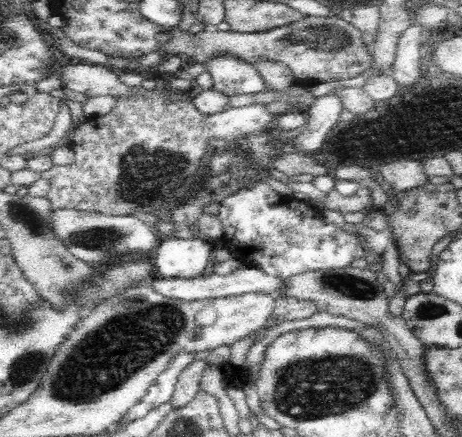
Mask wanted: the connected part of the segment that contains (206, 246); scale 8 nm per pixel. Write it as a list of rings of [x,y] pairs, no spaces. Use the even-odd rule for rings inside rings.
[[[163,238],[152,254],[154,276],[160,278],[200,278],[209,271],[213,263],[211,254],[215,244],[212,241],[195,238]]]

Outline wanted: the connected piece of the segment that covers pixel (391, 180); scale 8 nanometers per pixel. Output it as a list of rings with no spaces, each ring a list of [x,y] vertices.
[[[404,159],[390,162],[380,166],[377,171],[380,171],[386,184],[389,184],[386,188],[388,197],[428,183],[428,175],[424,173],[422,163],[417,160]]]

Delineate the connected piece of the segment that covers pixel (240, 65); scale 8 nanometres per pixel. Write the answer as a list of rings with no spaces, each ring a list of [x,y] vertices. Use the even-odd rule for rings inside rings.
[[[220,53],[204,63],[214,80],[213,90],[226,97],[270,90],[256,67],[230,53]]]

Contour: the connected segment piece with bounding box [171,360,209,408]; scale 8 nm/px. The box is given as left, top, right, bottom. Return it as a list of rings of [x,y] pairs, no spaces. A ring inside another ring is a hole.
[[[195,360],[182,369],[171,398],[173,408],[186,406],[196,396],[196,393],[201,389],[200,378],[208,365],[205,360]]]

